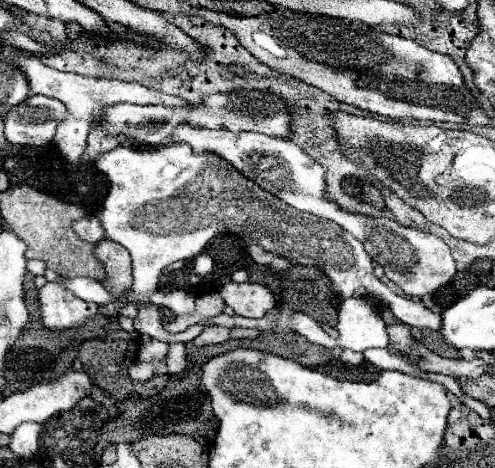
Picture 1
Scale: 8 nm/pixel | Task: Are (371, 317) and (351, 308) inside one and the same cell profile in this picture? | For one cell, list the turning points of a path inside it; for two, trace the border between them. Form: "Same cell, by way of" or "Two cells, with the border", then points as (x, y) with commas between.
Same cell, by way of (362, 314)

